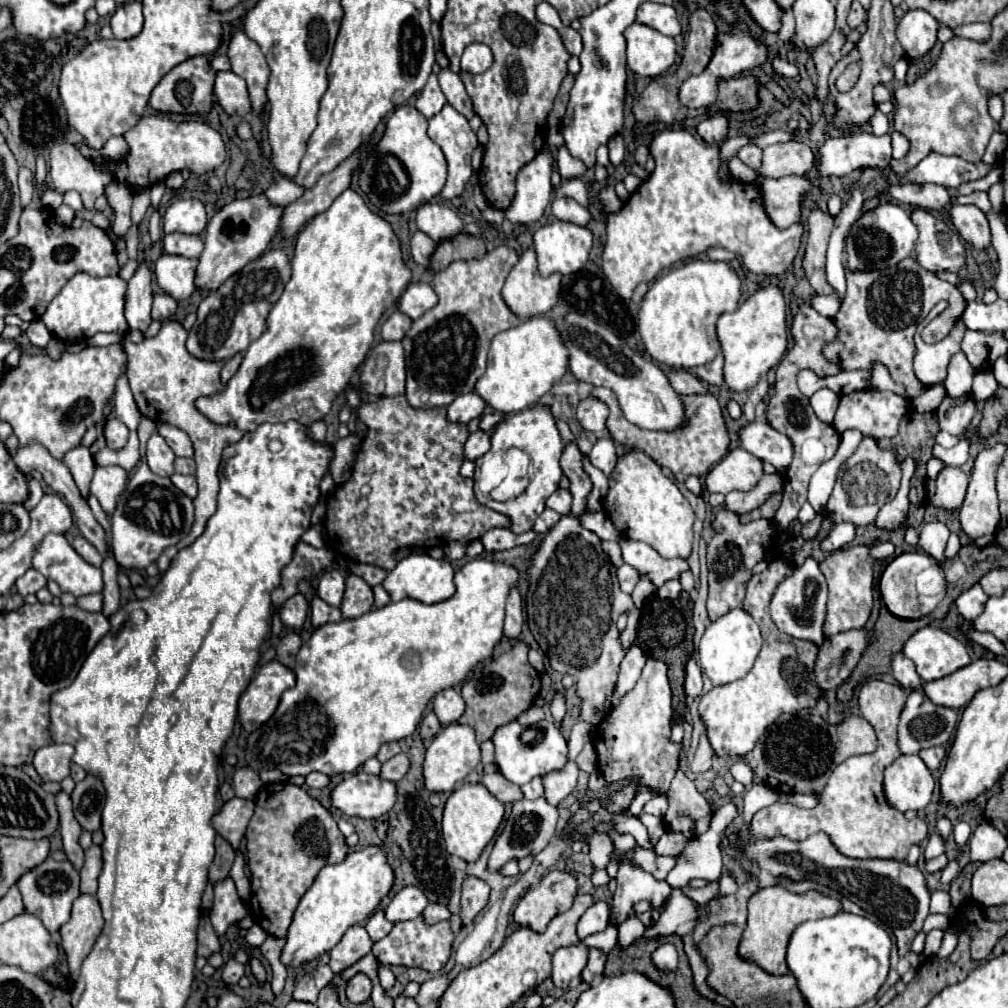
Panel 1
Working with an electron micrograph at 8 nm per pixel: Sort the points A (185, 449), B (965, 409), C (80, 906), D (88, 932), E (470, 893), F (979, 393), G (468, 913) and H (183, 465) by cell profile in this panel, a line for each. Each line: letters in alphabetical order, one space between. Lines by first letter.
A
B
C D
E G
F
H

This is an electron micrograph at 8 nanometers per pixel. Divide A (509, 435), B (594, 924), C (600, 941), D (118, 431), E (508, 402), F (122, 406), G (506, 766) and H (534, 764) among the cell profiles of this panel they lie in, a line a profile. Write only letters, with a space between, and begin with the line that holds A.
A
B
C
D
E
F
G H

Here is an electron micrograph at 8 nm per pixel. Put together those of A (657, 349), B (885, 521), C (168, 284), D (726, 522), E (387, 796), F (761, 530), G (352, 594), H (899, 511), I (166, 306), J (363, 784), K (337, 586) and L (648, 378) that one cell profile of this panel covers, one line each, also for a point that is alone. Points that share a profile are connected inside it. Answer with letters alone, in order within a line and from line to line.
A
B H
C
D F
E J
G
I
K
L

